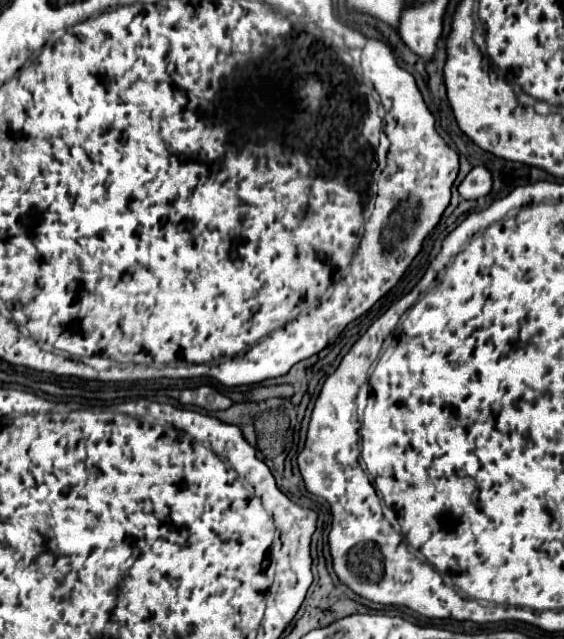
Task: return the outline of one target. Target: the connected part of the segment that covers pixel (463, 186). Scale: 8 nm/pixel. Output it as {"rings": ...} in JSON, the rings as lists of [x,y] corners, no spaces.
{"rings":[[[474,167],[458,185],[458,193],[462,195],[462,199],[484,197],[490,193],[490,189],[492,189],[492,177],[490,171],[484,167]]]}

